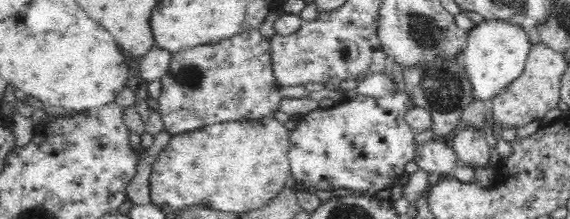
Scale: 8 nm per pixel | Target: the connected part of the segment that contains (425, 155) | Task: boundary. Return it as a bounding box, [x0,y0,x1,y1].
[414,139,460,176]

